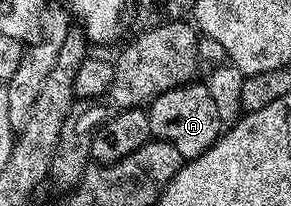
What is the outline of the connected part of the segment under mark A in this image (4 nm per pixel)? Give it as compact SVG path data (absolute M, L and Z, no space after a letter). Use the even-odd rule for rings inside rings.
M202 82L177 84L175 88L161 92L150 101L146 117L150 123L151 137L176 146L186 160L194 160L204 154L204 150L211 148L224 131L224 122L216 110L216 102L212 102L212 94Z

